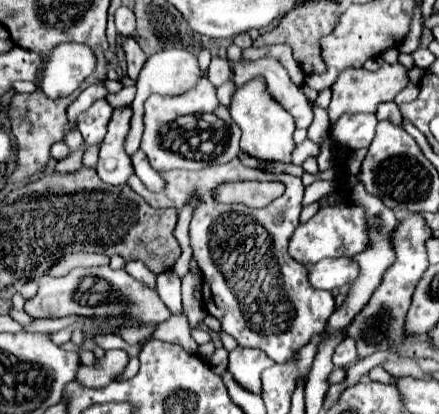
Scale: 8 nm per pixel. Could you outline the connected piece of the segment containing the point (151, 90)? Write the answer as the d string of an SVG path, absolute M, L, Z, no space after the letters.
M172 48L172 50L156 52L154 56L148 56L148 60L146 60L146 64L142 66L142 70L140 70L140 74L138 74L138 80L136 80L138 92L136 92L136 98L134 98L134 102L132 102L134 114L132 114L132 120L130 120L130 134L128 134L128 138L126 138L126 154L128 154L128 156L134 156L134 154L136 154L138 144L140 144L140 138L142 138L142 116L144 116L142 104L144 104L144 100L146 100L150 94L178 96L178 94L190 90L190 88L196 84L196 80L198 80L200 74L202 74L202 72L200 72L200 68L198 68L198 60L196 60L196 56L192 56L188 50L176 50L176 48Z

